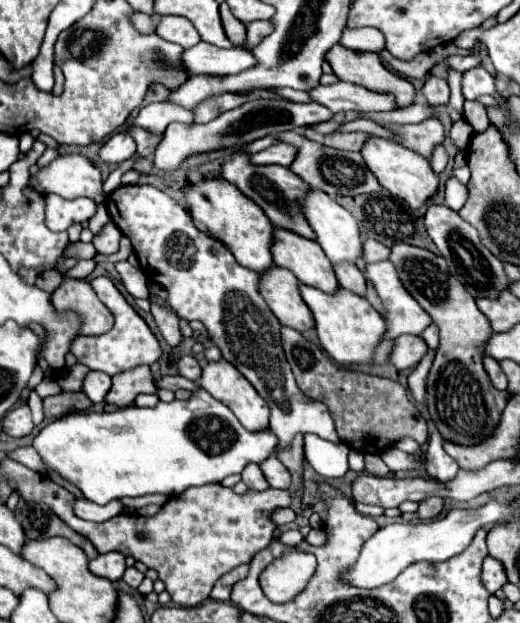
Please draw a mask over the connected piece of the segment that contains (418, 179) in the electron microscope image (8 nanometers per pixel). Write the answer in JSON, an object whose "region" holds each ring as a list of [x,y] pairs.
{"region":[[[370,136],[364,142],[360,154],[364,156],[368,170],[378,178],[380,186],[386,188],[392,196],[408,202],[412,210],[420,208],[438,188],[438,176],[430,168],[430,162],[426,158],[418,156],[414,150],[410,150],[398,142],[392,142],[392,140],[380,138],[380,136]]]}

